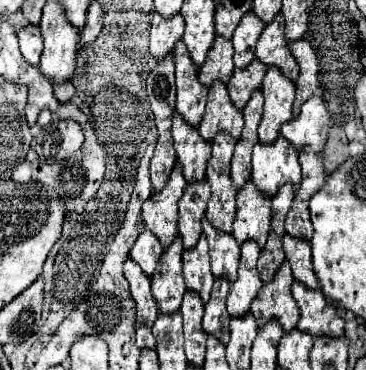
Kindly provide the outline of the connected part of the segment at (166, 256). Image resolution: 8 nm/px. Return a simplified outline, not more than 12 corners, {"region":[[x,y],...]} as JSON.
{"region":[[183,242],[163,250],[151,290],[161,312],[179,310]]}

